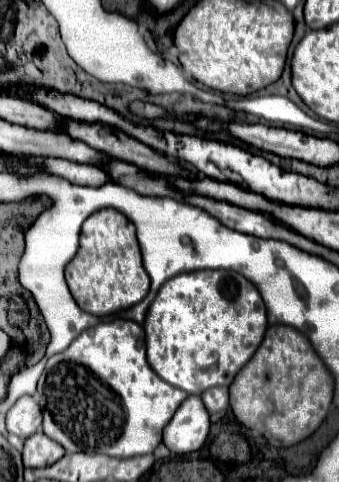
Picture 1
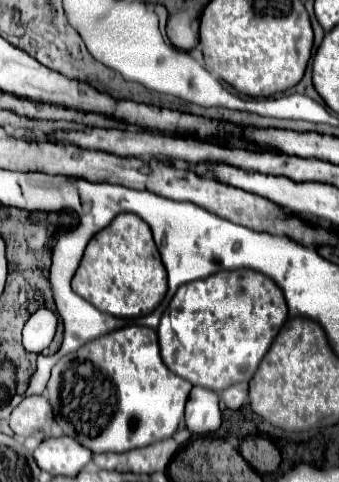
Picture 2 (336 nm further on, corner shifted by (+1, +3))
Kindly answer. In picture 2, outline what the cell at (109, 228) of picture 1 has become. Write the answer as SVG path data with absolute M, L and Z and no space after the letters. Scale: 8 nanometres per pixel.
M121 213L105 229L97 231L87 243L73 277L73 291L99 311L115 317L129 319L151 313L165 297L167 273L153 243L149 225L133 213Z

